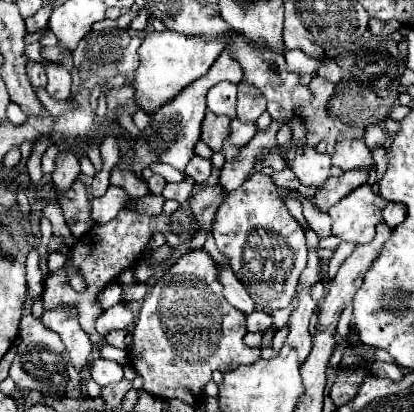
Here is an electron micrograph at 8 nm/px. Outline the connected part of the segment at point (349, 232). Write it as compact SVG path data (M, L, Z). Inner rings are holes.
M367 183L359 185L327 211L333 219L331 233L341 241L369 243L375 235L375 225L383 219L381 211L387 203L389 201L385 201L379 193L373 195Z

